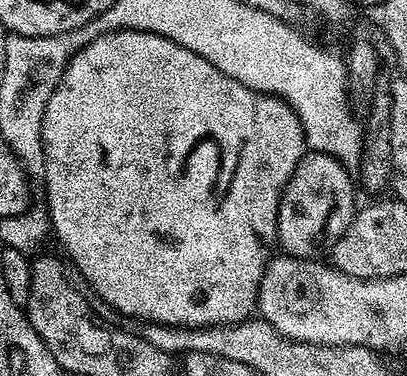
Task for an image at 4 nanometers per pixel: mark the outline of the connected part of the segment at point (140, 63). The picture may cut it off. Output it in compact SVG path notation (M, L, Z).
M119 30L116 32L106 32L91 40L82 50L78 50L73 55L73 59L67 64L65 75L55 88L47 108L43 112L43 128L41 129L41 139L43 140L43 152L45 153L45 172L43 183L45 182L45 202L49 212L49 224L52 233L57 234L61 241L61 246L65 249L64 257L85 277L85 282L97 293L96 297L105 302L118 315L126 314L129 318L141 318L142 323L157 322L160 325L179 326L187 329L207 329L210 326L231 326L243 322L257 310L257 289L261 286L261 277L265 274L265 268L271 261L269 249L274 249L277 241L277 209L281 204L281 194L285 191L285 185L291 180L297 165L307 153L307 143L305 140L305 130L301 127L301 122L293 107L283 98L274 96L269 92L258 92L250 86L229 78L219 68L215 68L203 56L191 52L191 48L183 48L166 38L160 38L158 34L147 34L143 30Z

